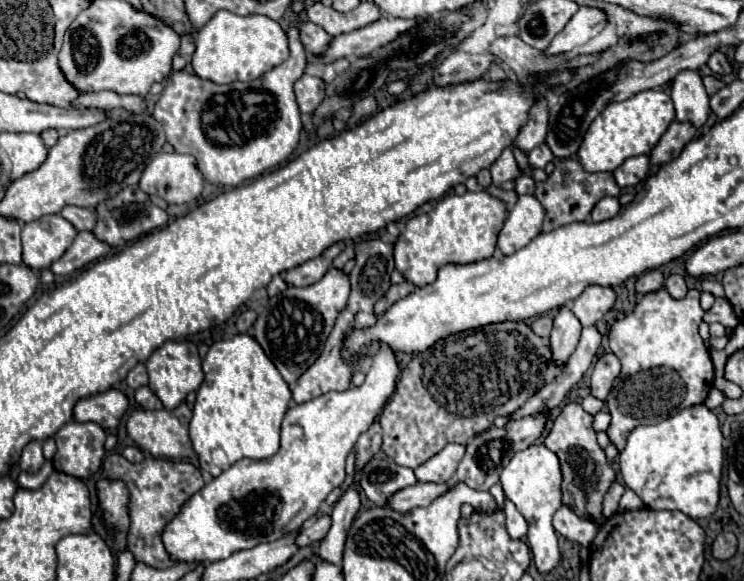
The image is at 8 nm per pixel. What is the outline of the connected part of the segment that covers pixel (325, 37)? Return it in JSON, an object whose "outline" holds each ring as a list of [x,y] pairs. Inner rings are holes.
{"outline":[[[303,20],[297,24],[299,30],[301,30],[301,42],[305,44],[307,52],[313,54],[313,56],[323,56],[333,40],[333,36],[329,36],[321,26],[309,22],[309,20]]]}

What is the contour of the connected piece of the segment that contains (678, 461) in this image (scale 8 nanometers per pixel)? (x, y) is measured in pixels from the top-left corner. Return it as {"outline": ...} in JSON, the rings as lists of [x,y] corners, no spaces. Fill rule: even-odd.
{"outline":[[[705,404],[689,406],[659,424],[637,426],[629,434],[627,446],[619,454],[621,476],[623,476],[625,484],[645,502],[647,508],[679,510],[691,518],[711,516],[719,502],[719,482],[721,482],[721,468],[723,468],[721,442],[723,442],[723,436],[719,430],[717,416]]]}

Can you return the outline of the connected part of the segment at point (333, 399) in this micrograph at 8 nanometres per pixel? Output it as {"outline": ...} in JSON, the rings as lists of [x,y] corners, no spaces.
{"outline":[[[381,346],[373,356],[373,366],[363,382],[363,386],[351,386],[345,392],[327,392],[319,398],[313,398],[301,406],[293,406],[287,410],[281,424],[281,448],[275,456],[267,460],[239,460],[231,468],[227,468],[221,476],[213,478],[205,484],[197,494],[193,494],[183,506],[181,512],[165,526],[163,544],[173,562],[217,562],[231,556],[237,550],[253,548],[269,538],[273,532],[273,540],[285,536],[287,532],[299,530],[305,520],[317,514],[321,502],[329,496],[329,492],[343,484],[345,480],[345,458],[355,446],[361,432],[365,432],[385,402],[395,390],[399,368],[395,354]]]}

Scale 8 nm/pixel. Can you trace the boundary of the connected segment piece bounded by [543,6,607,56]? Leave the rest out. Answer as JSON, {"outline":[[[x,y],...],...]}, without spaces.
{"outline":[[[581,6],[577,10],[577,14],[569,20],[569,24],[551,40],[547,50],[543,50],[543,54],[557,56],[563,52],[571,52],[573,48],[583,46],[591,38],[595,38],[605,28],[605,24],[607,24],[607,20],[601,10]]]}

